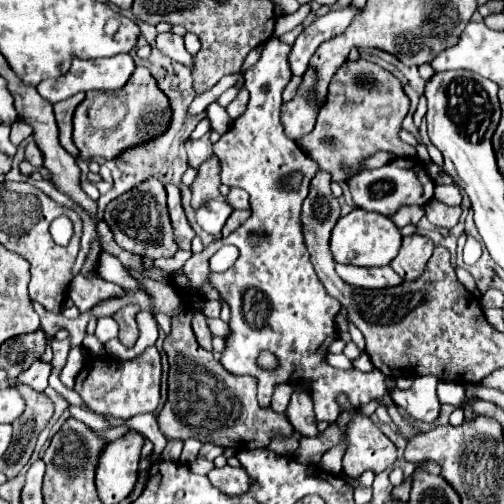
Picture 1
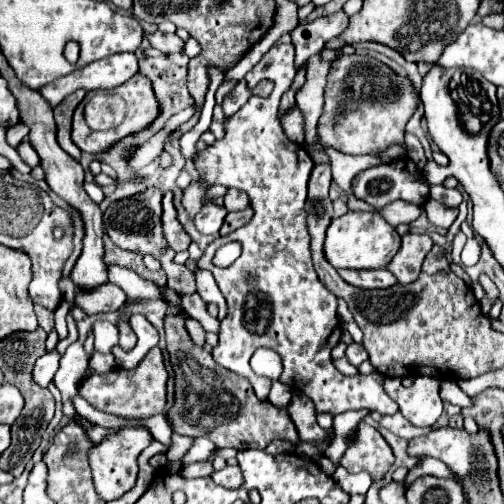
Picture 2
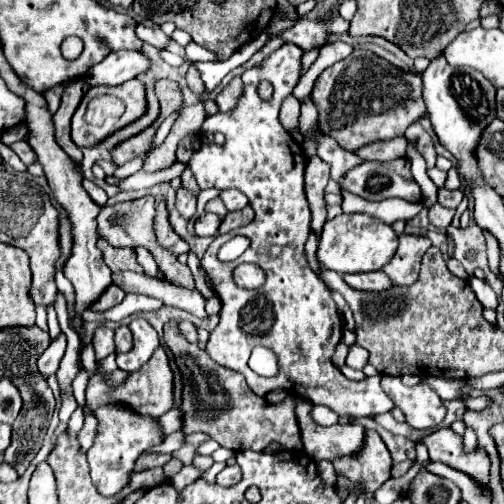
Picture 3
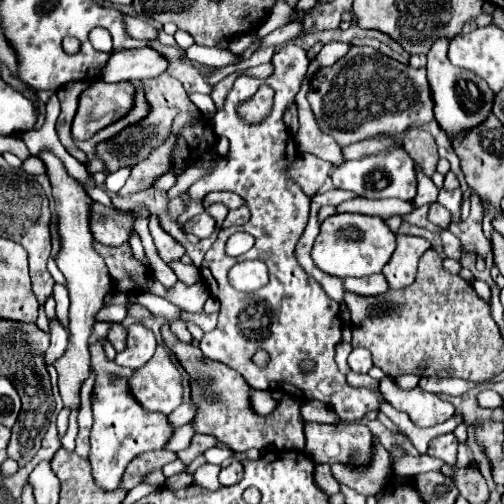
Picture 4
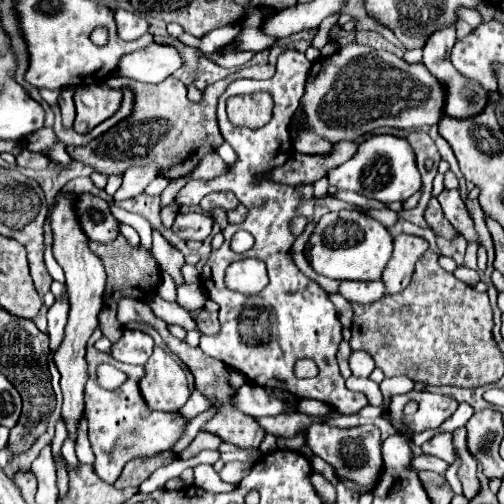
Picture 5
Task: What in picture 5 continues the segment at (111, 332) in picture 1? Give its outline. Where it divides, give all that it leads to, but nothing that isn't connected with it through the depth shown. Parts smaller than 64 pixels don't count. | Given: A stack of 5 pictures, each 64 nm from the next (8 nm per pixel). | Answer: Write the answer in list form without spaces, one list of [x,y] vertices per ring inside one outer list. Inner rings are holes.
[[[94,346],[86,348],[88,362],[88,382],[86,382],[86,418],[90,416],[90,444],[96,456],[94,472],[108,484],[114,484],[120,476],[122,468],[134,458],[156,456],[158,452],[168,452],[182,438],[190,420],[186,420],[180,412],[156,412],[150,410],[144,398],[140,396],[140,380],[144,378],[142,366],[126,366],[116,362],[110,354],[98,352]],[[100,362],[108,362],[122,370],[128,378],[116,390],[104,390],[96,384],[96,366]]]

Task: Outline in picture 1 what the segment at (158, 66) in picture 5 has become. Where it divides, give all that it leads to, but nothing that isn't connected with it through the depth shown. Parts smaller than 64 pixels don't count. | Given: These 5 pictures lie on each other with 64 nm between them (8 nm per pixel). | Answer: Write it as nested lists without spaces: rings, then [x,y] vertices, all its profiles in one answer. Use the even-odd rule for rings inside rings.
[[[116,54],[116,56],[110,56],[110,58],[100,58],[100,60],[80,60],[74,58],[68,70],[68,74],[60,76],[60,78],[52,78],[52,80],[44,80],[38,88],[40,96],[46,98],[48,102],[56,104],[60,100],[66,100],[70,98],[74,92],[90,92],[90,90],[118,90],[122,88],[130,74],[134,72],[136,64],[132,60],[130,54]]]

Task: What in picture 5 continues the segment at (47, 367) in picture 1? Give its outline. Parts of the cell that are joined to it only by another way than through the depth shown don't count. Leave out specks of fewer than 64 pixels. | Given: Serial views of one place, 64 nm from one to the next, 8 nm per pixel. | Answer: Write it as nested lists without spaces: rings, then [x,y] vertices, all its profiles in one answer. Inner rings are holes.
[[[68,292],[56,298],[54,306],[48,310],[48,336],[50,336],[50,350],[54,352],[60,346],[60,340],[64,338],[64,326],[68,316]]]

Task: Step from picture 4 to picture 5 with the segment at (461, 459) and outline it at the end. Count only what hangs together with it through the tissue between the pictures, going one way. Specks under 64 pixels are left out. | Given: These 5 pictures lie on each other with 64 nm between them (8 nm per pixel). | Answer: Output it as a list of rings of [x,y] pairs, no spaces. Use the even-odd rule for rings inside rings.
[[[457,458],[453,464],[449,466],[445,473],[445,478],[447,482],[450,484],[452,490],[455,494],[462,494],[462,485],[457,476],[458,466],[460,466],[460,459]]]

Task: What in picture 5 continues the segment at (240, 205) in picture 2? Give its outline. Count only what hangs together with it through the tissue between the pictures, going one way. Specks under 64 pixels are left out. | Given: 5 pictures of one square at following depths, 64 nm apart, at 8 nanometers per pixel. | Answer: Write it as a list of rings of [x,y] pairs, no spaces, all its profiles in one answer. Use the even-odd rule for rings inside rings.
[[[212,192],[208,194],[202,202],[200,202],[200,208],[202,212],[212,212],[214,208],[222,208],[222,210],[232,210],[238,206],[238,200],[232,192]]]

